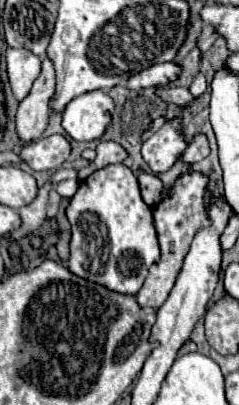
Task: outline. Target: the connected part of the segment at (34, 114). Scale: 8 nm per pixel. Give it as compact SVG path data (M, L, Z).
M44 56L42 72L36 78L28 96L20 102L18 114L16 114L16 130L24 144L38 140L44 134L44 130L48 126L50 100L54 96L54 88L56 88L54 64L50 58Z

